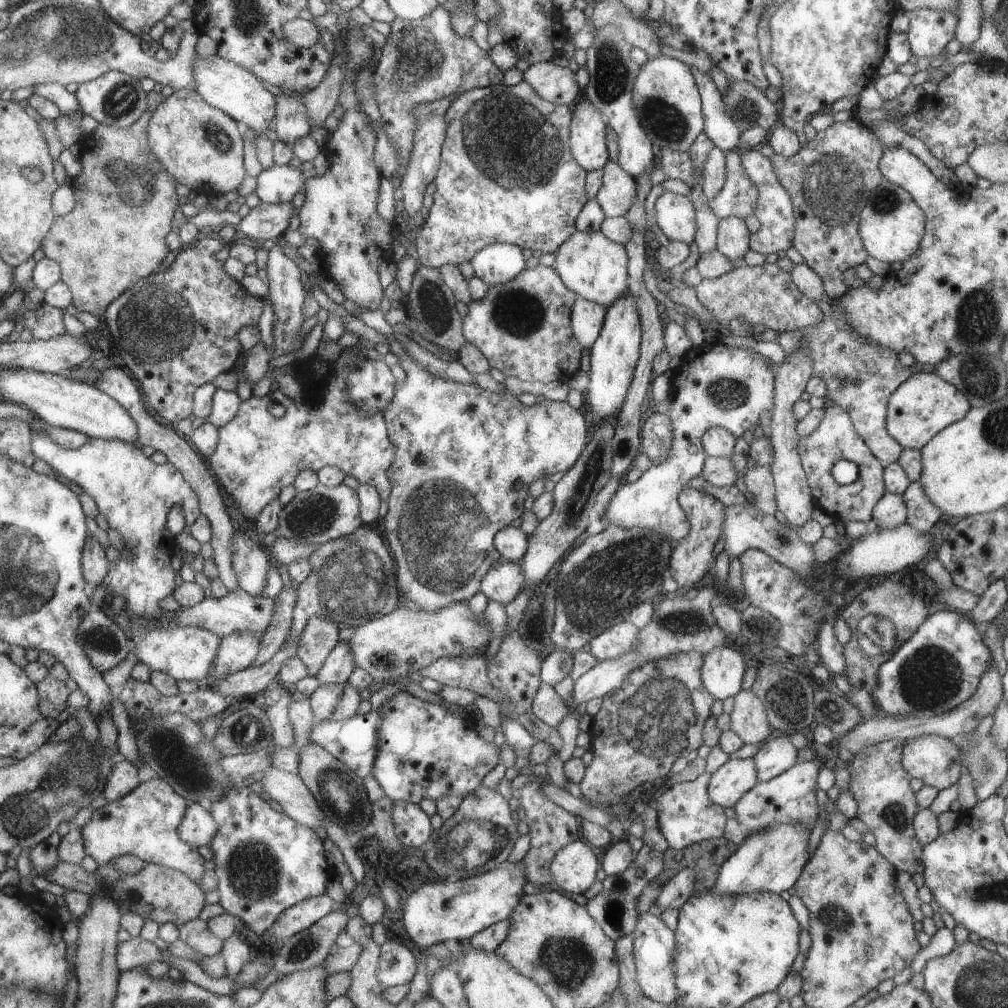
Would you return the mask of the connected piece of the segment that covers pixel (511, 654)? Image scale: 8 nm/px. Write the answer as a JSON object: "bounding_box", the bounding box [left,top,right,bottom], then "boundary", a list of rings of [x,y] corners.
{"bounding_box":[486,631,563,751],"boundary":[[[512,631],[505,634],[505,638],[500,642],[495,656],[487,662],[486,675],[489,682],[493,684],[493,688],[497,688],[503,694],[503,704],[500,705],[500,720],[511,718],[511,720],[519,722],[536,741],[549,743],[558,751],[563,746],[559,733],[555,728],[541,722],[532,711],[532,700],[541,682],[539,670],[540,660],[537,652],[525,646],[519,632]]]}

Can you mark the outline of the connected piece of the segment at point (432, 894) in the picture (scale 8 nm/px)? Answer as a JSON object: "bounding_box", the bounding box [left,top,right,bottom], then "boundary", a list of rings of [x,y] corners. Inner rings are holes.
{"bounding_box":[402,860,529,948],"boundary":[[[523,860],[506,864],[506,868],[497,868],[480,873],[464,880],[455,882],[427,882],[419,886],[419,890],[411,892],[402,904],[404,930],[417,946],[429,948],[439,942],[457,943],[469,940],[473,934],[508,918],[511,910],[517,906],[521,895],[529,888],[529,883],[523,874]]]}

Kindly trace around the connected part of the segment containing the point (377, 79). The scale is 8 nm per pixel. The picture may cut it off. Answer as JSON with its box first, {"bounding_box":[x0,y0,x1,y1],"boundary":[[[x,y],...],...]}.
{"bounding_box":[372,4,503,180],"boundary":[[[439,4],[423,18],[395,17],[390,22],[390,33],[385,40],[372,71],[372,92],[381,128],[399,158],[399,169],[392,176],[401,180],[413,146],[413,130],[420,117],[413,113],[414,106],[440,100],[455,92],[461,94],[474,88],[501,84],[503,73],[471,36],[454,34],[449,13]]]}

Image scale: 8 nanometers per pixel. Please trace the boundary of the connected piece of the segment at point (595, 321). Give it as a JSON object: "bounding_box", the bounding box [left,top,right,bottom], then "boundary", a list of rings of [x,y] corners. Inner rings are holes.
{"bounding_box":[570,296,605,348],"boundary":[[[576,296],[571,307],[570,325],[575,340],[582,348],[590,348],[599,336],[603,326],[605,309],[595,302]]]}

